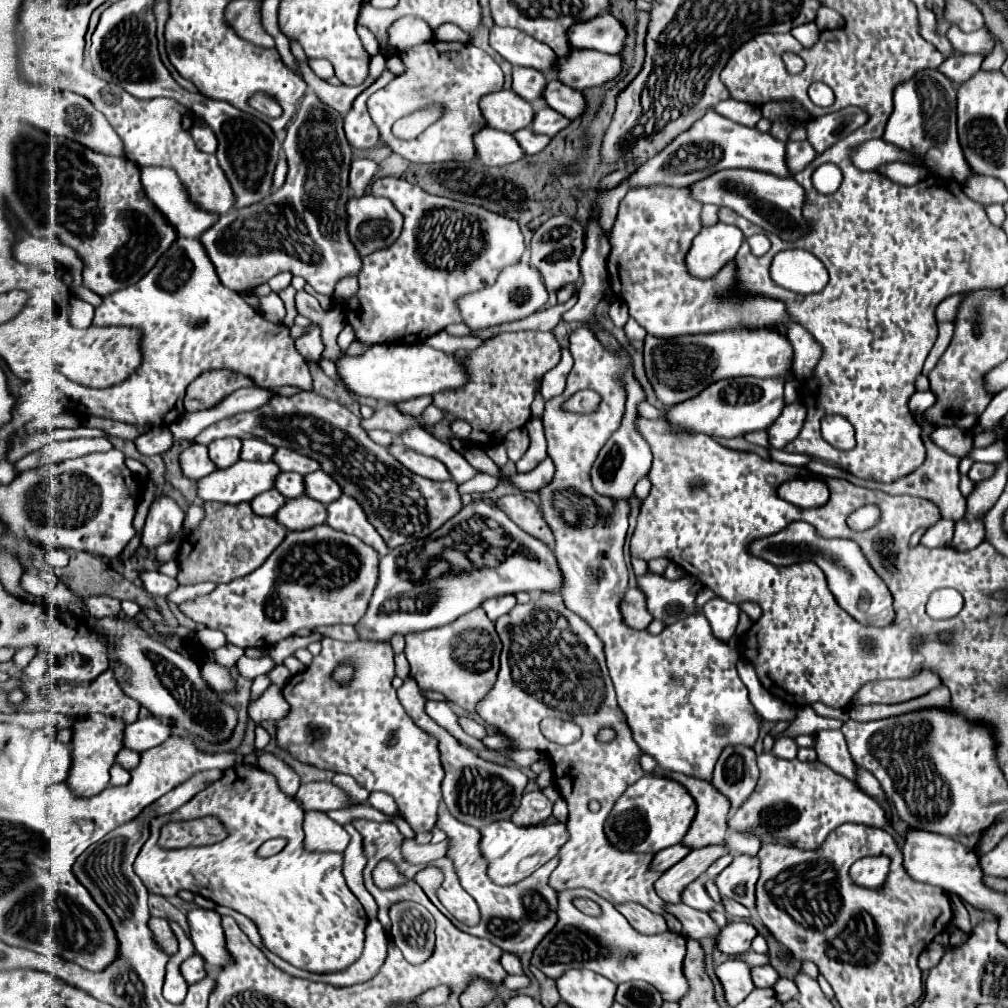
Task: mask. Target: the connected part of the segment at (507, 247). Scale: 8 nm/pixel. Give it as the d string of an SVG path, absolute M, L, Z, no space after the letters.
M399 177L377 179L371 185L371 191L377 197L391 199L391 203L403 213L405 223L399 239L391 247L373 251L363 259L363 269L359 273L359 293L345 303L345 319L355 329L357 339L363 343L377 345L411 341L417 339L417 335L421 343L451 323L463 323L459 317L457 299L493 285L501 269L505 265L519 263L525 251L519 223L503 215L495 215L481 207L459 203L447 197L429 195L421 187L415 187Z

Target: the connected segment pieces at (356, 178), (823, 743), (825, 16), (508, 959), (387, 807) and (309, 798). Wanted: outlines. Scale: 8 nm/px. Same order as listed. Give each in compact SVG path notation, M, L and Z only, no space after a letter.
M353 159L349 173L349 187L355 197L361 197L377 171L377 163L371 159Z
M824 730L817 733L817 755L819 761L831 767L835 773L855 781L855 763L841 730Z
M822 6L821 9L817 9L817 19L815 19L815 23L819 25L819 31L825 31L827 29L844 26L845 21L835 10Z
M503 953L501 965L505 967L505 971L507 971L509 975L523 975L523 965L521 965L519 957L513 955L513 953Z
M371 793L369 801L367 801L371 807L387 813L387 815L397 815L397 803L391 795L387 793Z
M307 783L301 785L295 799L301 803L305 811L309 809L319 809L319 811L331 811L331 809L349 809L353 803L333 783Z

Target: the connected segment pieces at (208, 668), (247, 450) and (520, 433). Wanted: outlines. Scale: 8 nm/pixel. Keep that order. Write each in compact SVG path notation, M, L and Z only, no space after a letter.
M211 661L211 663L205 663L203 667L201 667L201 675L203 675L203 679L207 681L207 683L211 683L211 687L217 691L217 693L225 693L225 691L229 691L229 689L233 689L233 679L231 679L231 675L229 675L229 671L225 669L225 667L221 667L221 665L217 665L215 661Z
M245 439L243 449L241 449L241 459L245 459L245 461L271 461L273 451L277 451L277 449L261 439Z
M521 427L521 429L513 429L509 431L509 435L505 435L505 447L507 447L507 455L511 461L519 461L525 451L529 449L529 435L527 435L527 429Z

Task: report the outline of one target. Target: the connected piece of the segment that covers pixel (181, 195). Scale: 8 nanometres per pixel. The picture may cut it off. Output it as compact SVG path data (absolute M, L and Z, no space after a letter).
M153 165L153 167L139 167L139 169L141 169L141 183L143 183L149 199L169 219L169 223L173 225L173 229L177 231L179 237L199 237L213 223L217 223L219 215L211 213L211 211L203 211L199 205L195 205L191 201L191 197L187 195L181 179L177 177L177 173L173 169L157 167L157 165Z

